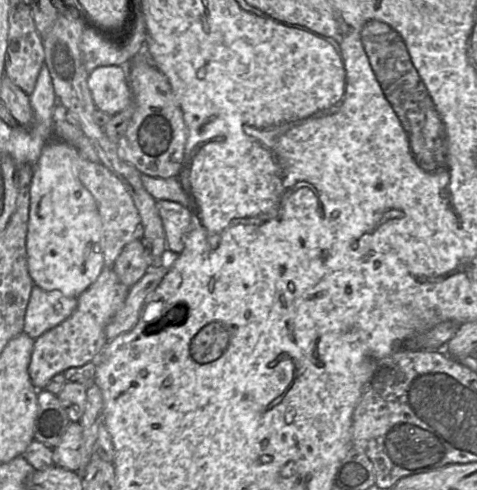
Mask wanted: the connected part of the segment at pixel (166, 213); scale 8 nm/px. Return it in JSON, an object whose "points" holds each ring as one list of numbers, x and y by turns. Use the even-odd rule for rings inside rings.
{"points":[[168,200,157,201,156,208,163,224,167,250,180,254,191,221,189,210,177,202]]}

